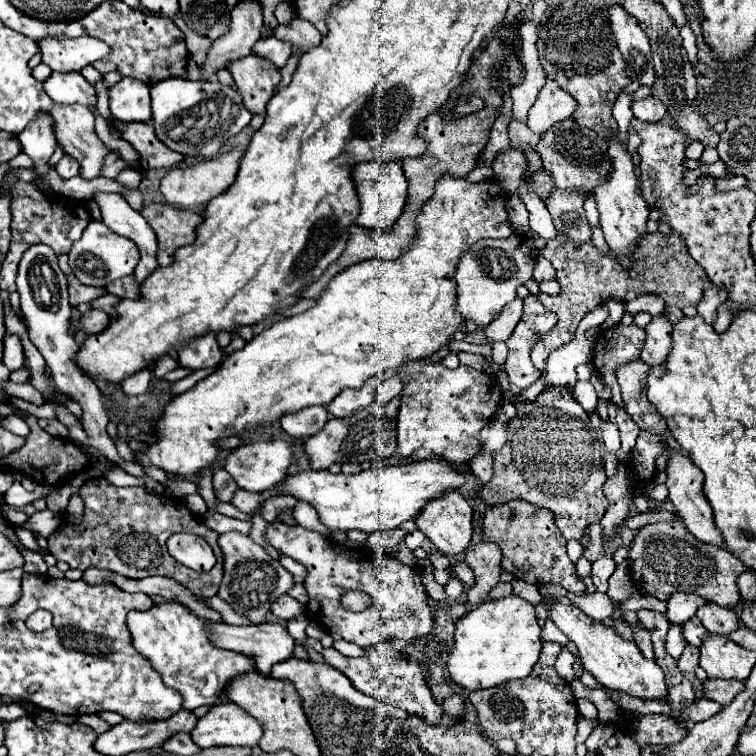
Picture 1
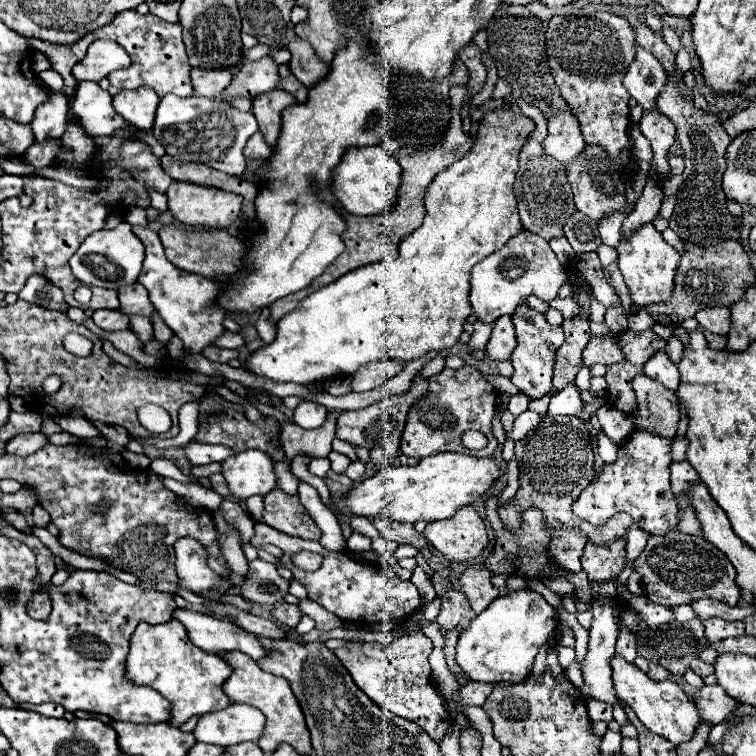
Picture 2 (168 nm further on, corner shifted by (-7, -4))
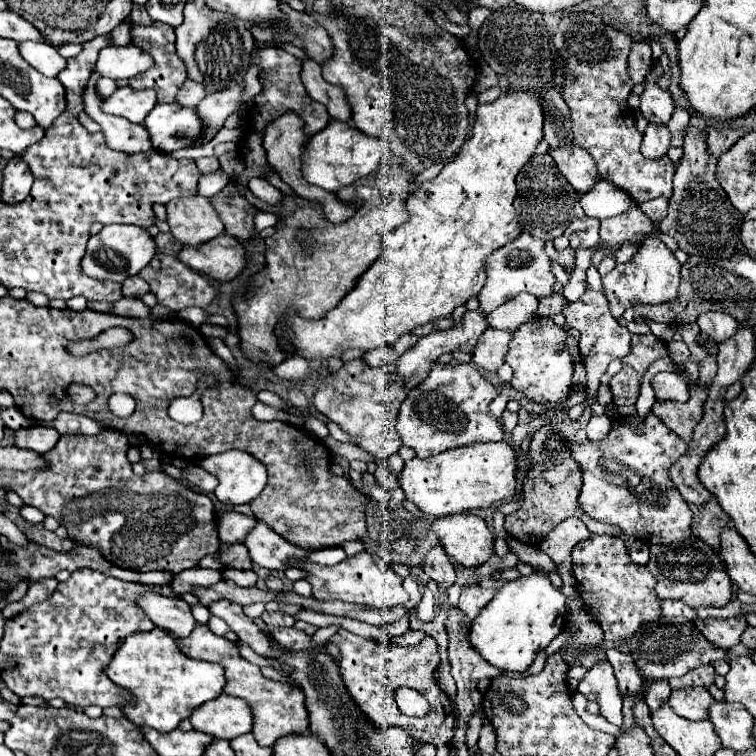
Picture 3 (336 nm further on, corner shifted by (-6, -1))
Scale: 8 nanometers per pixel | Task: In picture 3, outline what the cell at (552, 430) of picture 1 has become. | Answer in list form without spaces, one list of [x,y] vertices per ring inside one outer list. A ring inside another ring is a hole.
[[[542,427],[532,435],[530,441],[530,451],[528,451],[528,459],[530,459],[530,469],[526,471],[524,483],[522,483],[522,491],[524,491],[524,503],[518,509],[518,513],[512,513],[506,517],[506,531],[526,543],[526,545],[538,545],[544,541],[544,537],[564,519],[568,517],[578,517],[580,521],[584,521],[584,525],[590,529],[590,533],[598,533],[598,535],[620,535],[618,527],[612,525],[602,525],[598,521],[594,521],[592,517],[588,517],[586,513],[580,511],[576,499],[582,487],[582,471],[578,467],[578,463],[572,459],[572,451],[564,445],[564,441],[560,439],[564,435],[558,435],[554,429],[550,427]],[[550,451],[550,453],[548,453]],[[554,453],[560,453],[560,459],[552,457]]]

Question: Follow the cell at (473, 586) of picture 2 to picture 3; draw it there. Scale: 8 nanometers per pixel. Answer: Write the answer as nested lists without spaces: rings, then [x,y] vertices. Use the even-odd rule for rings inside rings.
[[[472,583],[462,587],[462,595],[460,595],[460,609],[464,611],[464,615],[468,617],[468,621],[472,621],[482,607],[488,605],[488,601],[496,595],[496,589],[484,589],[484,587],[476,587]]]

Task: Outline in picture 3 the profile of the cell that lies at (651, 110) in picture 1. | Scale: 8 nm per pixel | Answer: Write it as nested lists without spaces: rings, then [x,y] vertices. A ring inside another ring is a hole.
[[[648,123],[640,151],[646,159],[658,159],[658,157],[666,155],[666,151],[670,149],[670,139],[672,139],[672,133],[670,133],[668,125]]]

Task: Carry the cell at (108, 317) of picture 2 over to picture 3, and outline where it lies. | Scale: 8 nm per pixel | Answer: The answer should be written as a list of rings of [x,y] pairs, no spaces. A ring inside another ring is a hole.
[[[120,299],[116,303],[98,303],[90,301],[90,309],[100,311],[100,313],[114,313],[114,315],[126,315],[126,317],[136,317],[136,319],[146,319],[150,315],[150,307],[146,307],[142,301],[130,301],[130,299]]]

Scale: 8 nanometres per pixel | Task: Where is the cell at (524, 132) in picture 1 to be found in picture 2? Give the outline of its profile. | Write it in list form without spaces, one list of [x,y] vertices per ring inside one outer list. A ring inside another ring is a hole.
[[[529,140],[519,156],[519,172],[515,180],[515,194],[519,204],[519,216],[525,230],[539,234],[545,240],[563,236],[563,224],[577,210],[573,204],[573,192],[565,176],[565,166],[547,156],[539,142]]]

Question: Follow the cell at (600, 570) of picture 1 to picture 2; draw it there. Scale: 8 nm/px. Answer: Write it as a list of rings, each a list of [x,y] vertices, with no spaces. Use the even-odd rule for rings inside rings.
[[[603,598],[603,600],[595,600],[591,604],[591,614],[593,614],[593,622],[591,622],[591,628],[589,628],[589,650],[585,654],[585,660],[583,660],[583,686],[579,688],[581,694],[585,698],[593,698],[593,700],[601,700],[601,702],[607,702],[613,706],[613,718],[623,726],[627,722],[627,716],[619,704],[619,698],[615,694],[615,686],[613,686],[613,680],[611,680],[611,666],[609,666],[609,660],[611,656],[615,654],[615,642],[617,642],[617,618],[619,618],[619,610],[617,610],[617,604],[609,598]]]

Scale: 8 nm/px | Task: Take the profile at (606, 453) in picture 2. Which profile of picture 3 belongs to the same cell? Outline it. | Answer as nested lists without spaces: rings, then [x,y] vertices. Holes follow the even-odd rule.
[[[608,415],[592,417],[592,419],[588,421],[588,427],[586,427],[588,439],[590,439],[590,441],[602,441],[602,439],[608,437],[610,429],[612,429],[612,419],[610,419]]]

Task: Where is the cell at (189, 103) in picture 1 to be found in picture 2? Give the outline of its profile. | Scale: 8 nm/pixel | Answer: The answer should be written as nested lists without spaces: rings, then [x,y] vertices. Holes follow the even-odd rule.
[[[173,94],[161,98],[153,126],[153,136],[167,150],[169,156],[189,162],[201,162],[229,176],[245,174],[247,160],[243,156],[243,146],[255,132],[257,132],[257,120],[251,112],[231,108],[229,102],[223,100],[211,100],[199,96],[179,98]]]

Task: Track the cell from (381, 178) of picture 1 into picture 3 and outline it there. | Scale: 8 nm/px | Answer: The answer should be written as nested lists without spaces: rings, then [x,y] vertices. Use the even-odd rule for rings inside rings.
[[[330,121],[326,129],[310,137],[310,145],[306,151],[306,169],[304,177],[306,181],[330,191],[338,193],[342,187],[352,185],[356,179],[362,179],[362,175],[374,175],[388,153],[388,147],[382,139],[378,137],[366,137],[354,127],[348,127],[350,123],[340,123],[340,121]]]

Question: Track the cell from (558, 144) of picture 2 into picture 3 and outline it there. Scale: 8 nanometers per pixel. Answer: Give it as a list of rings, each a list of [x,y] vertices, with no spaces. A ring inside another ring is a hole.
[[[580,145],[554,147],[554,149],[548,149],[548,153],[556,161],[560,173],[574,185],[574,189],[580,195],[590,191],[600,181],[594,159]]]

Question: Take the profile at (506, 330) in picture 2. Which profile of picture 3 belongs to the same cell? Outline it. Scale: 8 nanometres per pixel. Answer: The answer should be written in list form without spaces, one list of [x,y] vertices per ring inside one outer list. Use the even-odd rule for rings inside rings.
[[[488,327],[482,333],[478,345],[472,351],[472,361],[480,369],[498,371],[498,367],[506,363],[508,343],[510,343],[510,331],[502,331],[502,329]]]

